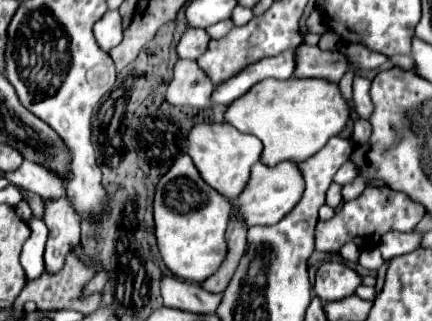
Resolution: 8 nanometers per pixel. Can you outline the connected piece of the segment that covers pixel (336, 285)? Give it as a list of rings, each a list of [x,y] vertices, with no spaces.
[[[330,261],[318,269],[314,291],[326,303],[352,295],[358,285],[362,285],[362,277],[354,269],[340,261]]]

